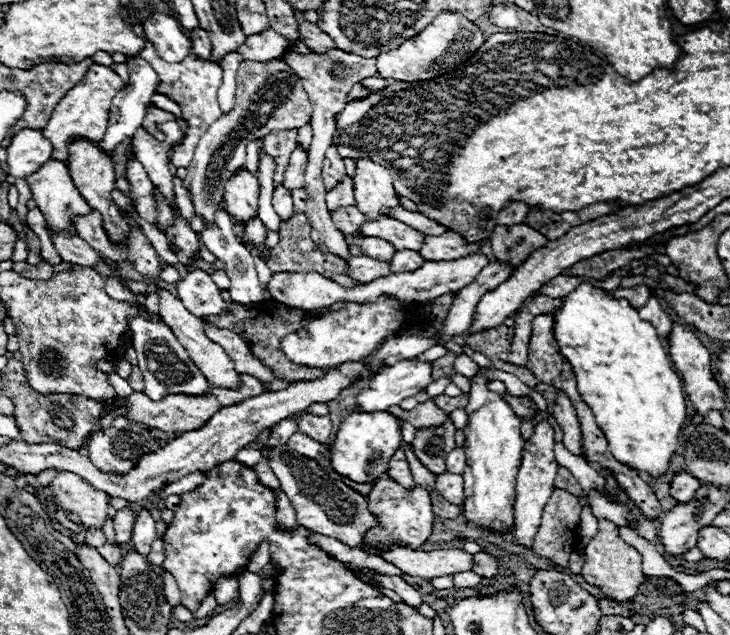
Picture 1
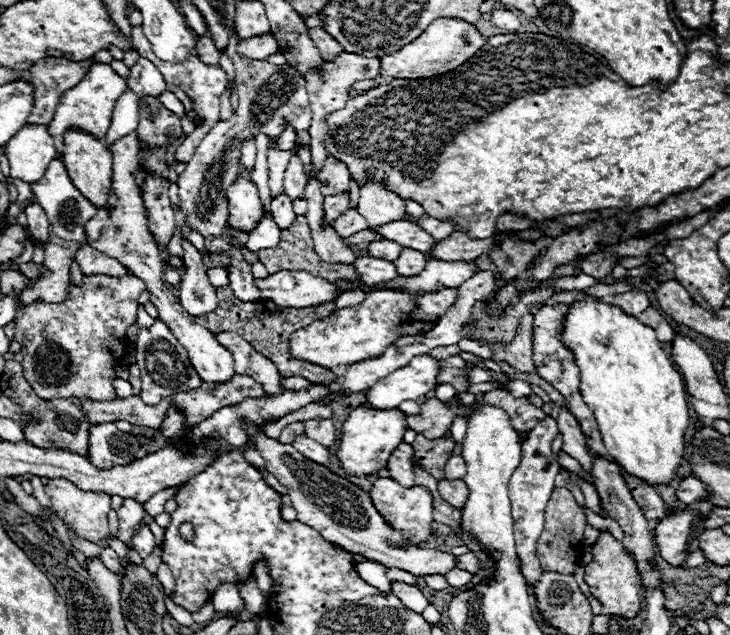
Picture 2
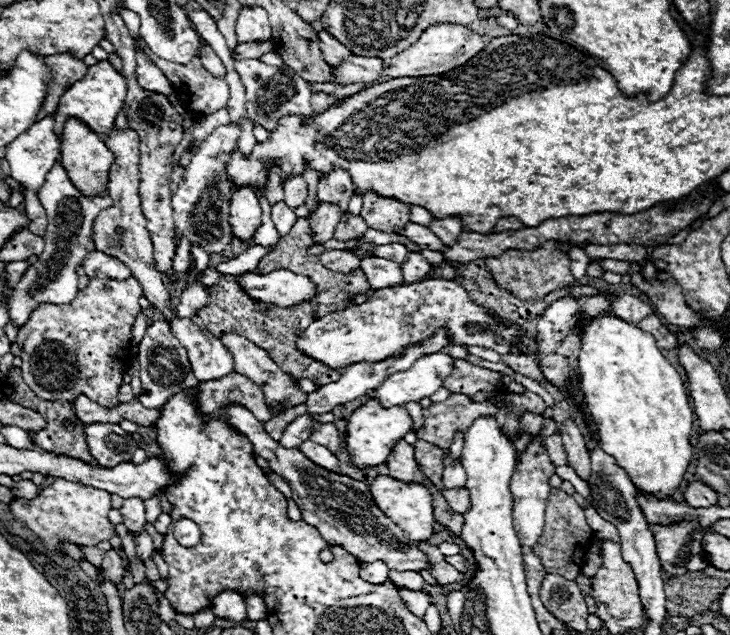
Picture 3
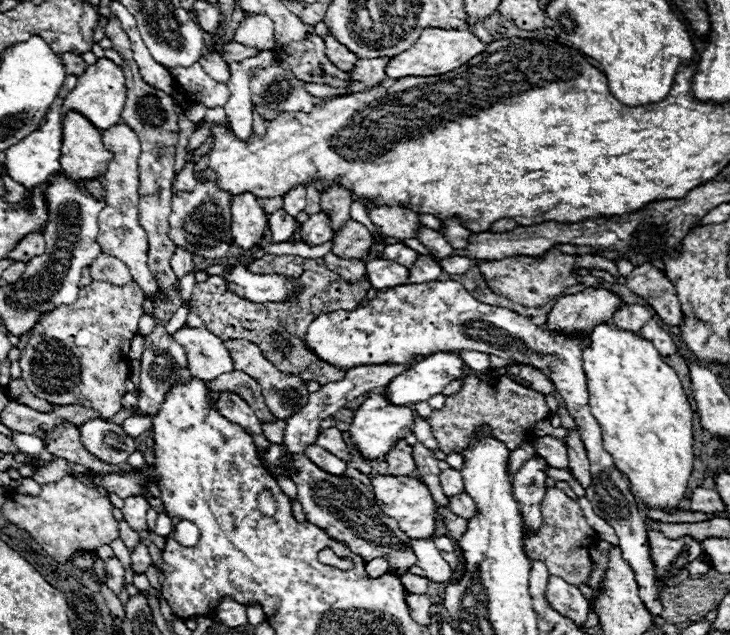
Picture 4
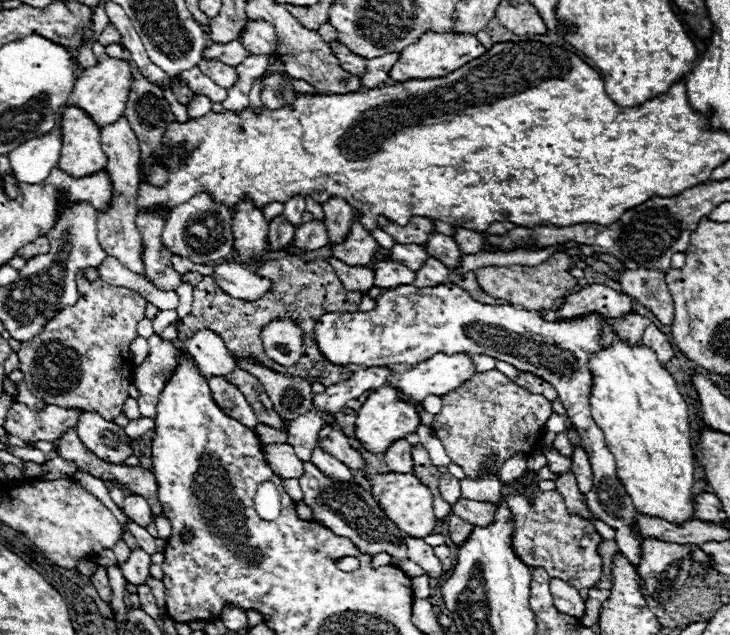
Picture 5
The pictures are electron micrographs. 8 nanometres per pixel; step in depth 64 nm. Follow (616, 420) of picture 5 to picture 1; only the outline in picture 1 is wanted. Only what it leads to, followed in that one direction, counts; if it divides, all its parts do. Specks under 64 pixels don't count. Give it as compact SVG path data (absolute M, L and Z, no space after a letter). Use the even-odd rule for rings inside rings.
M584 282L572 290L562 306L554 312L554 336L562 356L570 362L576 388L582 400L590 406L598 426L604 430L608 448L616 460L652 476L666 472L670 458L678 444L678 432L686 420L686 404L682 394L682 380L670 362L656 328L638 316L638 310L624 298L614 298L610 292Z

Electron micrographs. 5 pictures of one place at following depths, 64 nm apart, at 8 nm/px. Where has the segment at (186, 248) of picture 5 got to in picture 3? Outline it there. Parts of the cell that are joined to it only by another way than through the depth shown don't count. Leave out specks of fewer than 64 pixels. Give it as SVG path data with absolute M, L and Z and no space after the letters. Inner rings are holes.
M230 122L226 126L218 126L200 144L198 152L192 156L190 164L184 168L180 186L178 186L176 194L172 196L176 234L186 236L190 242L198 242L208 254L222 252L232 240L232 230L228 224L232 180L228 178L226 162L230 160L230 154L238 148L240 134L242 134L242 130L234 122Z

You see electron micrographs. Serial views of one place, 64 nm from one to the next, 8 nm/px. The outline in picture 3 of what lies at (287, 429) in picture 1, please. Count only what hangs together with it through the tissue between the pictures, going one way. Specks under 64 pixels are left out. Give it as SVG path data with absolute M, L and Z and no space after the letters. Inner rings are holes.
M308 414L296 418L294 422L290 422L286 426L279 442L286 448L298 448L304 440L308 440L312 424L314 424L314 420Z

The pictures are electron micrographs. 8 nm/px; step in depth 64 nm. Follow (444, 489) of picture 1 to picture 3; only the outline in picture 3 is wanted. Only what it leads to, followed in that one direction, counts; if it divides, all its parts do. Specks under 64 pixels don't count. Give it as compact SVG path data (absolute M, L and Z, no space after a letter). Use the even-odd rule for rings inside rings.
M452 488L452 490L442 490L442 496L446 498L448 506L454 512L464 514L470 508L470 494L466 488Z

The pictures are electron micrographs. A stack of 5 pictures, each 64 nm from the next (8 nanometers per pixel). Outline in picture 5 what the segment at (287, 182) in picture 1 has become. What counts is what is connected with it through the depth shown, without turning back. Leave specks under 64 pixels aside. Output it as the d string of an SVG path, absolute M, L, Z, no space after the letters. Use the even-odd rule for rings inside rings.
M292 196L284 202L284 218L290 220L294 226L302 224L302 212L304 212L304 196Z

